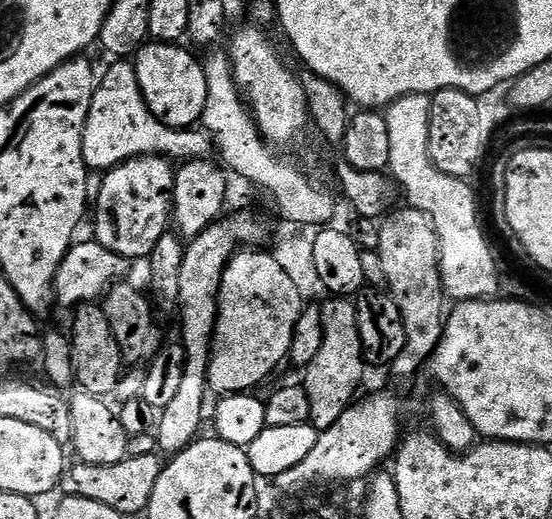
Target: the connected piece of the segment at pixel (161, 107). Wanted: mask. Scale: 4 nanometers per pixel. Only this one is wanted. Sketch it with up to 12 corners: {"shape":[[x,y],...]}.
{"shape":[[143,43],[132,62],[148,109],[190,129],[208,101],[185,46]]}

